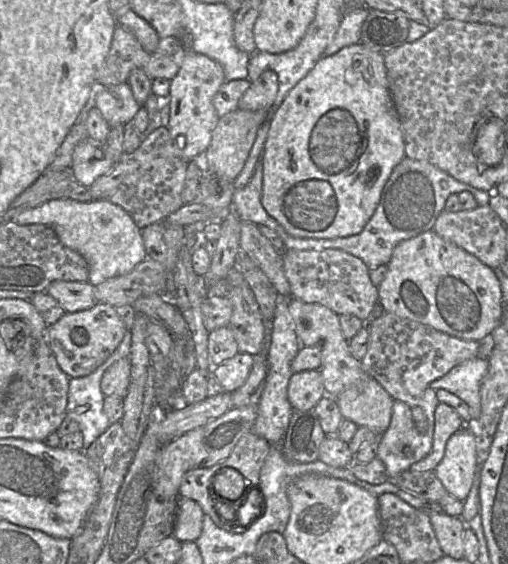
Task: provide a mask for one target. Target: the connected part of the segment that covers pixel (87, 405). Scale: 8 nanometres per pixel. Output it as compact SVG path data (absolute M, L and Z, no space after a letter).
M127 330L123 340L119 344L115 352L94 372L84 377L70 378L66 417L78 422L80 426L80 431L83 434L84 438L84 444L82 449L84 453L87 448L111 425L107 415L104 412L105 395L101 390L100 384L105 372L112 364L122 358L129 357L131 342L132 332L131 330Z

